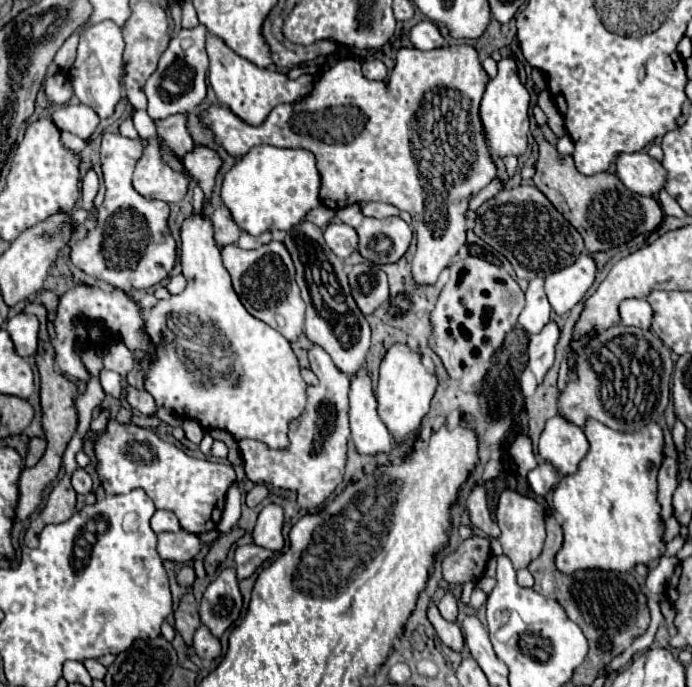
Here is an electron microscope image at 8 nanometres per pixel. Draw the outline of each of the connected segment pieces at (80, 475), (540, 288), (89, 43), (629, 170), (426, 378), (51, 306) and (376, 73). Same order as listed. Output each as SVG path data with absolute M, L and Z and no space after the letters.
M79 468L73 474L73 480L71 482L73 482L75 492L79 492L79 494L89 494L91 492L91 476L83 468Z
M533 278L529 282L525 296L527 296L527 304L519 316L519 326L527 334L541 332L541 328L549 322L549 316L551 316L551 304L545 296L543 278Z
M103 20L99 24L93 24L79 36L77 58L73 68L69 70L69 76L73 80L75 96L81 100L81 104L91 106L101 118L111 116L117 102L121 100L123 50L125 50L125 40L121 28L113 24L113 20Z
M647 152L619 154L617 176L631 190L641 196L655 196L667 182L667 172L661 162L653 160Z
M393 344L389 348L389 352L381 362L375 394L379 402L379 416L387 424L389 432L397 442L401 442L421 424L421 418L429 412L429 402L435 388L437 388L437 374L429 372L423 366L421 354L417 350L413 350L407 344Z
M43 290L43 292L37 296L37 300L49 310L49 320L55 320L55 316L57 316L59 296L57 296L55 292L51 292L51 290Z
M365 60L363 62L363 74L367 80L385 80L387 76L387 68L381 60Z

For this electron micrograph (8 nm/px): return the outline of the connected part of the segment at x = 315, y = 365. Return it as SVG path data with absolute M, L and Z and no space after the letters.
M313 346L309 350L309 366L317 374L319 384L307 386L307 404L305 410L289 422L289 446L285 450L269 448L259 440L237 440L239 452L243 456L245 476L253 484L271 484L271 486L289 486L295 490L297 504L309 512L319 510L333 490L343 480L347 448L351 440L349 428L349 376L341 372L331 356L321 348Z

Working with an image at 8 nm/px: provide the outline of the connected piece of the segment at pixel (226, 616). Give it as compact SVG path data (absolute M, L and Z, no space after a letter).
M223 568L219 576L207 586L203 600L199 604L199 616L203 624L221 636L227 628L235 624L243 608L243 596L239 592L239 582L233 568Z

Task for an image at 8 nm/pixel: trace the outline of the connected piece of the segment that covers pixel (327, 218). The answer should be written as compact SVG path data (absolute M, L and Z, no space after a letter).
M319 206L319 208L315 208L315 210L311 210L307 216L307 222L313 222L315 226L319 226L319 228L325 228L333 218L335 218L335 212L331 212L331 210L327 210L325 206Z

